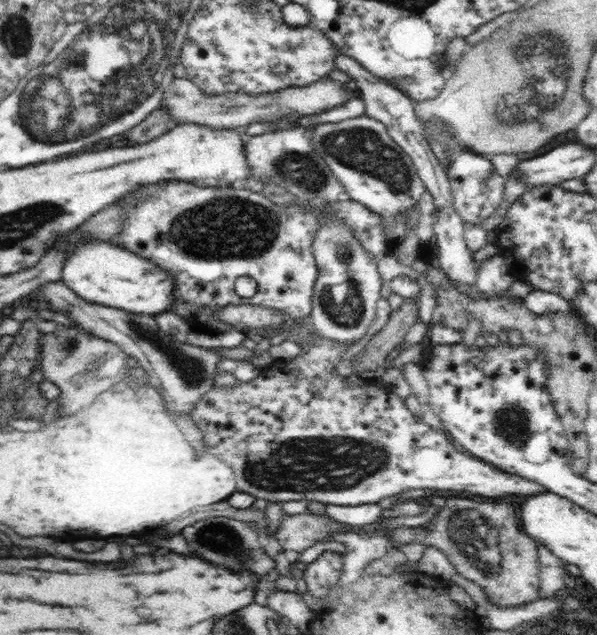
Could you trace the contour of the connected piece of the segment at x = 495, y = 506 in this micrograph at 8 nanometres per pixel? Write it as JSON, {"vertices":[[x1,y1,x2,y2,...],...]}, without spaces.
{"vertices":[[458,496,448,498,445,503,439,507,439,517,428,527,428,533,436,533,430,543,446,554,457,573,479,585,494,605,519,606,538,598,540,562,537,545,520,527,516,503,508,499,476,501]]}

